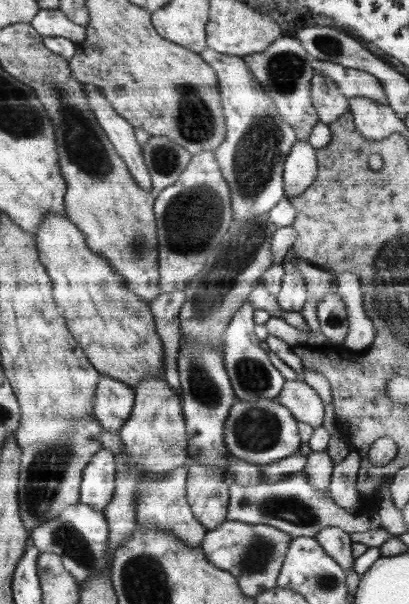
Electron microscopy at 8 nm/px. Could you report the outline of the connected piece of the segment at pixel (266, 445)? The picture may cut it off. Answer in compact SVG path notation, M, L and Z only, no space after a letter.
M273 399L237 401L224 422L224 443L231 455L252 463L265 465L298 453L301 438L298 421L292 412Z

